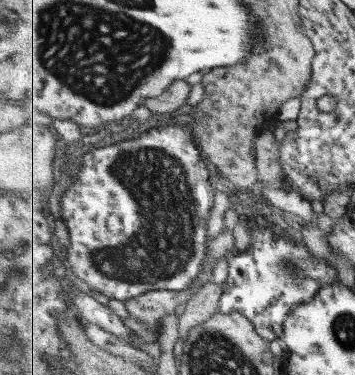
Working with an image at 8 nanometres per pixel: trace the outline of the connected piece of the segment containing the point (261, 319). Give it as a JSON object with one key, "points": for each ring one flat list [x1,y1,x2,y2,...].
{"points":[[269,227,252,229,252,243,248,250,232,251,225,257,228,263,228,277,223,283,219,311,225,314,240,312,248,316,258,334,268,342,282,338,285,319,294,307,312,300,320,288,338,281,336,269,330,266,332,264,311,255,304,242,297,243,290,235,282,237,285,233,287,229,280,233,277,231,275,234,272,234]]}

